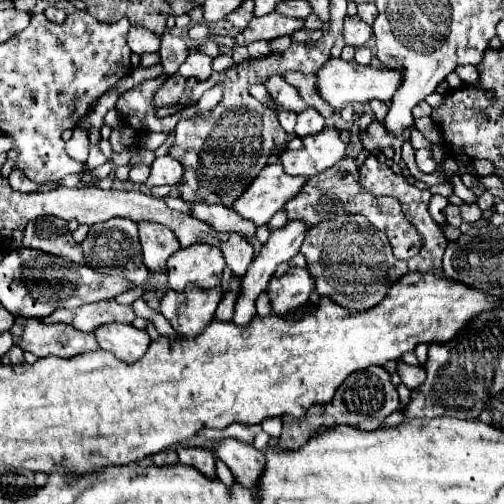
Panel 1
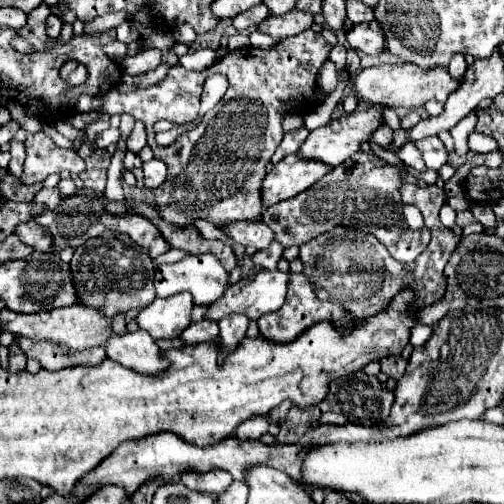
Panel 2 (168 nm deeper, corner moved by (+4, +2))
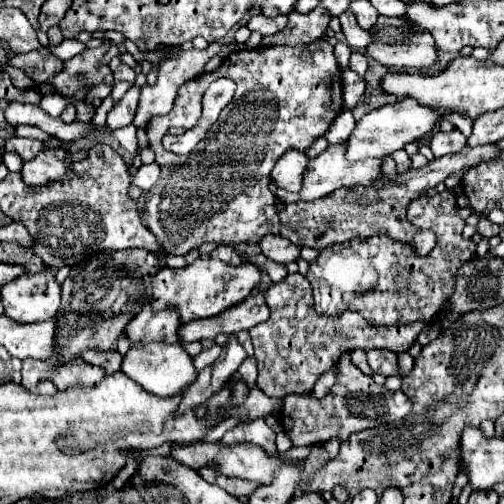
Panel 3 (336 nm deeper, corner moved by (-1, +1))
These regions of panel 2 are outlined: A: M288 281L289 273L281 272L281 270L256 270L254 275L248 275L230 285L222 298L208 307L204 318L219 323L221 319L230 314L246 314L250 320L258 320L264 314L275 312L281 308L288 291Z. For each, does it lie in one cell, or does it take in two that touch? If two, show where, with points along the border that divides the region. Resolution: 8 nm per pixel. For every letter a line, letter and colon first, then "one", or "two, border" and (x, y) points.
A: one

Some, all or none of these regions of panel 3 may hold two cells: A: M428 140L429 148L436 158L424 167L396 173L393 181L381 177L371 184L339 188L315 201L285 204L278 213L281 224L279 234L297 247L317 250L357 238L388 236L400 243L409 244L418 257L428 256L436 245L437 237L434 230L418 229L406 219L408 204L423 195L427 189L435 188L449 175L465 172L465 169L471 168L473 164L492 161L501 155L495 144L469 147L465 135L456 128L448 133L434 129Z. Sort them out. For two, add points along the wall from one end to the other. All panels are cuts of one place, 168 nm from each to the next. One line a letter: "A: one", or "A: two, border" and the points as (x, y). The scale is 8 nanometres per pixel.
A: two, border (467, 145), (457, 153), (446, 154), (436, 158)

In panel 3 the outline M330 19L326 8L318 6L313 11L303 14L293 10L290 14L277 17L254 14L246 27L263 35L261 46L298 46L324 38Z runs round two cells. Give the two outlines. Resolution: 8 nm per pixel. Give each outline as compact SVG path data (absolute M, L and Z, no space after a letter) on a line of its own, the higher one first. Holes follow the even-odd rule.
M322 6L303 14L292 10L287 14L286 26L278 33L263 36L261 46L313 43L314 40L325 37L330 19L331 16Z
M254 14L246 27L250 31L257 31L260 35L272 35L278 33L286 26L287 15L278 15L277 17L266 17L262 14Z

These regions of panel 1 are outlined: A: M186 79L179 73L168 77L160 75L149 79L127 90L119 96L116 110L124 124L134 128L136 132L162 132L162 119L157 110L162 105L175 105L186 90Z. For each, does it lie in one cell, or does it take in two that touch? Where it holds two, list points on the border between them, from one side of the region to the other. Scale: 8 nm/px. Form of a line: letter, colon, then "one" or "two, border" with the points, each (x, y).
A: two, border (168, 77), (153, 96), (153, 103), (157, 109)

